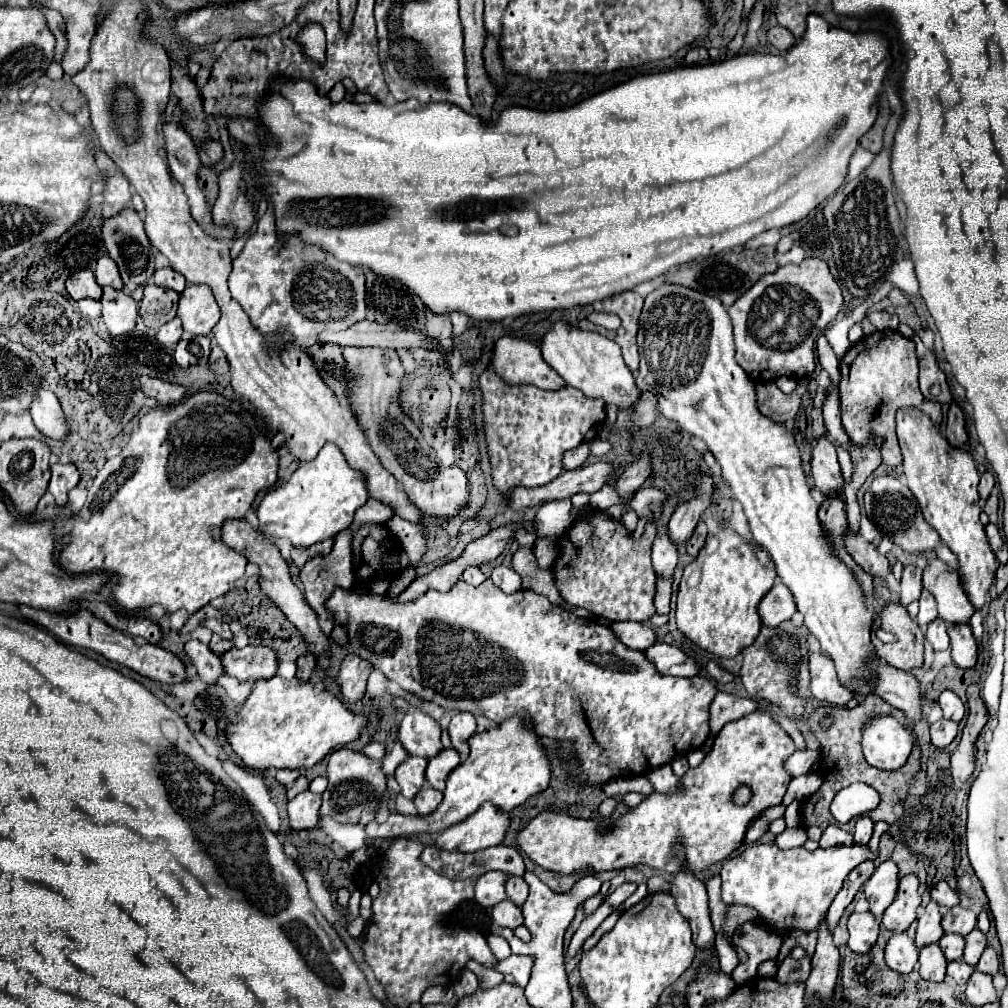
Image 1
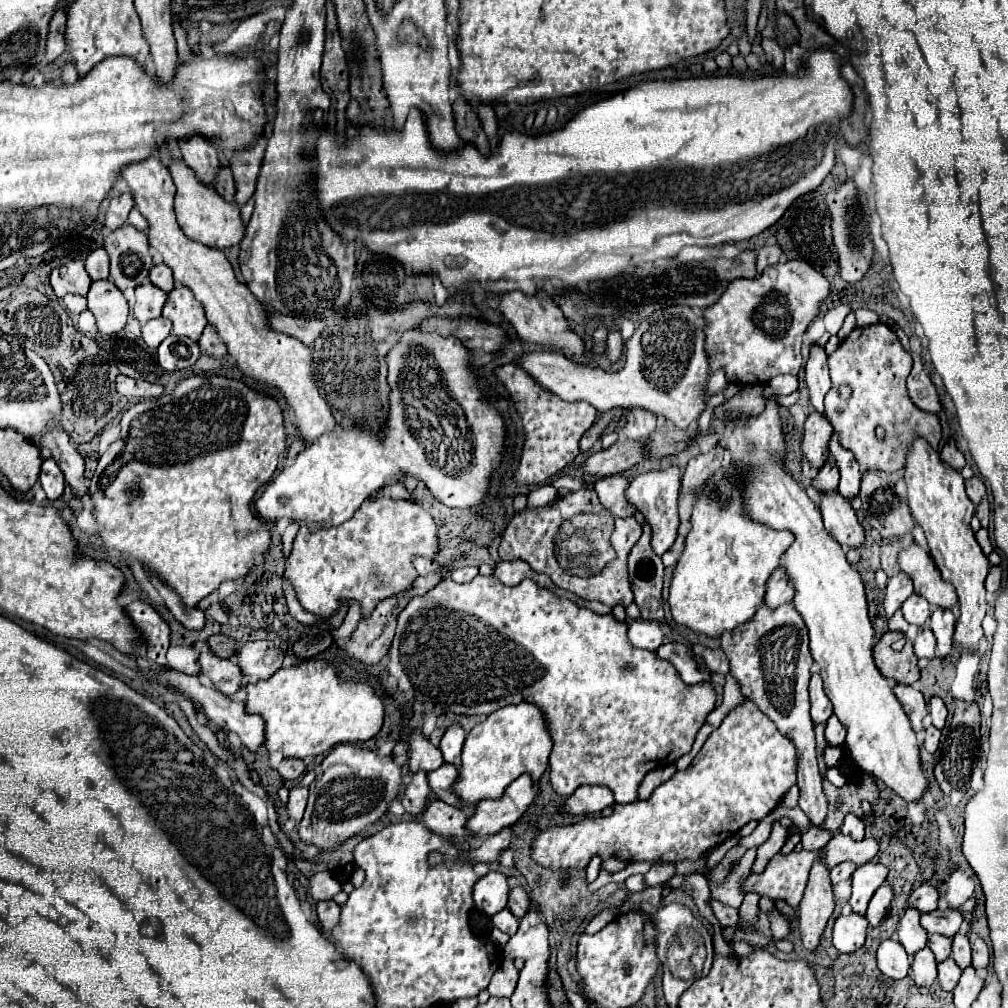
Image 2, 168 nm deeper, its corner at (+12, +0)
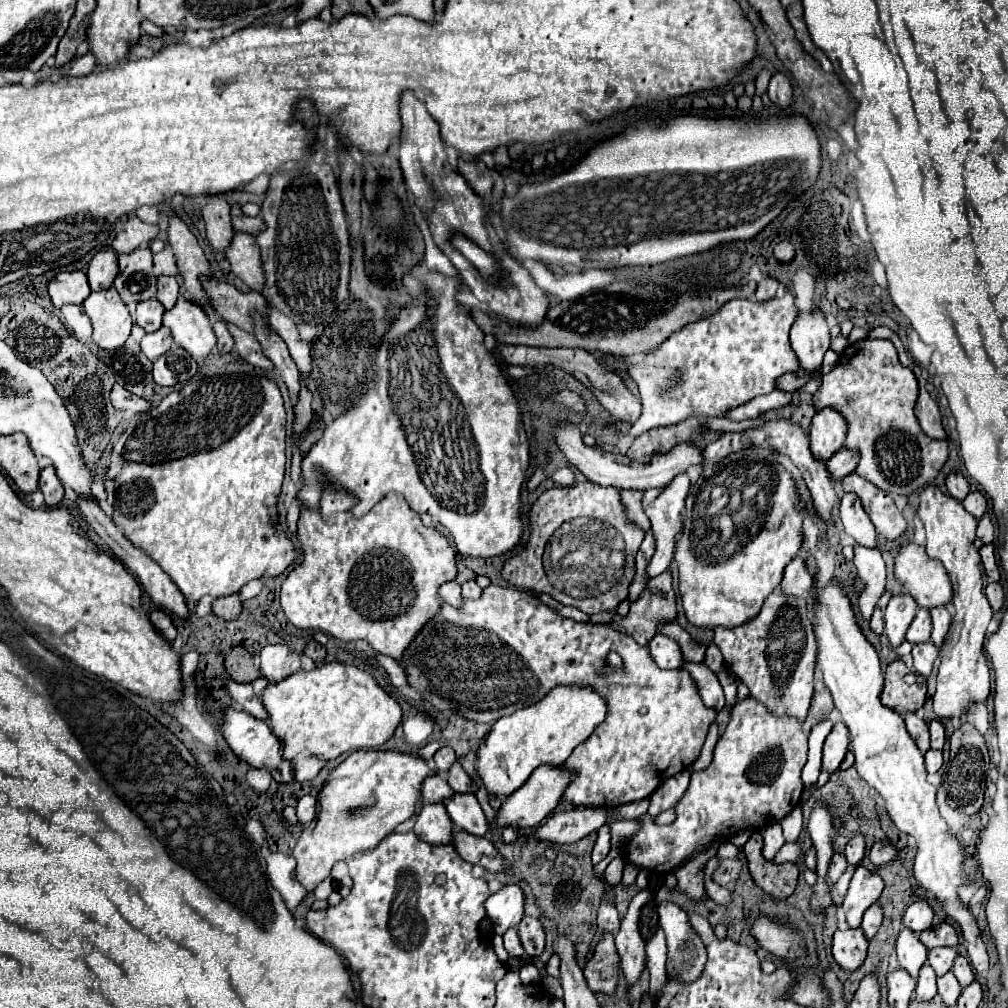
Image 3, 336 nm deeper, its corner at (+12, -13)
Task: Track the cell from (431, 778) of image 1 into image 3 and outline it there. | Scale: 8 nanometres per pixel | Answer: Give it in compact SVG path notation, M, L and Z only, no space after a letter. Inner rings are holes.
M454 795L454 799L448 799L444 805L456 829L476 837L484 837L490 831L490 825L486 825L488 819L474 795Z

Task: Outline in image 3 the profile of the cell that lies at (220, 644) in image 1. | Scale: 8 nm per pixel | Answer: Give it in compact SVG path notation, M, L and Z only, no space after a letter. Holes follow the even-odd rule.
M234 647L226 655L226 671L230 673L230 677L236 683L252 683L254 679L262 677L258 667L256 667L256 675L254 675L254 659L244 647Z

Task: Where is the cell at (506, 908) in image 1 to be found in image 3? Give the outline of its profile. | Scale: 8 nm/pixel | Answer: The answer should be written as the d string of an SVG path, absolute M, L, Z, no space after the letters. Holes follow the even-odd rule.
M516 929L506 931L506 935L504 935L504 947L510 953L510 957L520 959L524 955L524 949L522 949L522 943L520 943L520 937L518 937Z

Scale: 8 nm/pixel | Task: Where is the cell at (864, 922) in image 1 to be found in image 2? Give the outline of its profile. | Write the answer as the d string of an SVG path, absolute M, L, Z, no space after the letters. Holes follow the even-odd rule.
M860 914L838 916L834 924L834 948L838 952L854 952L864 944L868 922Z

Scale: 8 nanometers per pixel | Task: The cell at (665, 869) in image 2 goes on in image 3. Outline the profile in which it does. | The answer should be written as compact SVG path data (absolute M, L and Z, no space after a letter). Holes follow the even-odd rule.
M644 889L642 893L638 893L632 903L630 903L630 909L628 909L628 915L622 919L620 923L620 931L616 933L616 949L618 949L618 955L620 955L620 967L622 967L622 973L624 973L624 979L628 983L628 987L632 987L644 967L646 967L646 953L644 953L644 941L638 933L638 915L640 915L640 909L642 905L650 899L650 891Z

